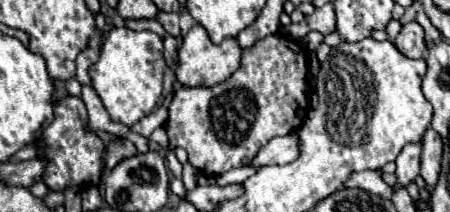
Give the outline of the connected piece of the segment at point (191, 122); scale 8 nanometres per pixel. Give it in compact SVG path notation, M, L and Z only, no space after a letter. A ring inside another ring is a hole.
M274 33L250 49L244 49L242 63L238 71L234 71L226 81L214 87L178 87L174 99L168 107L166 133L174 147L184 147L188 151L188 161L200 169L204 175L222 175L234 167L248 165L248 159L256 155L260 147L264 147L270 139L280 135L290 135L298 131L300 123L308 113L308 51L288 39L286 35Z

